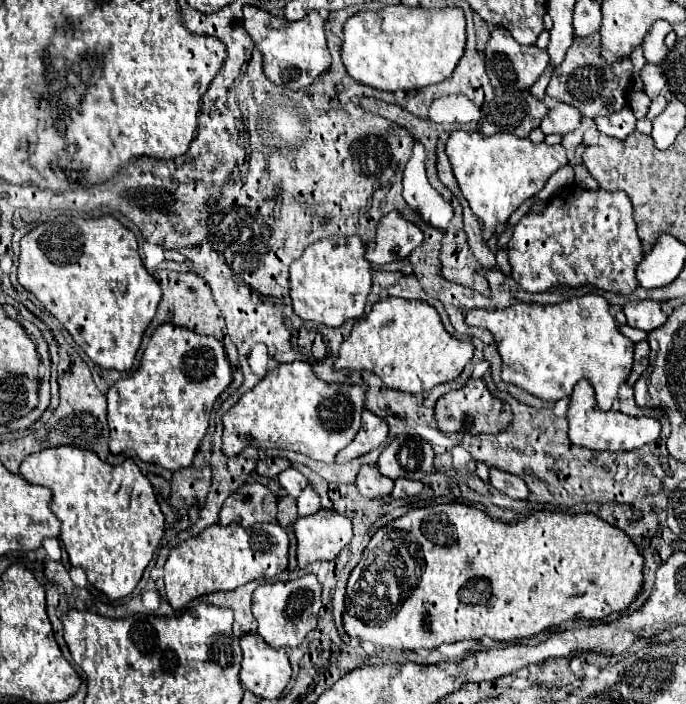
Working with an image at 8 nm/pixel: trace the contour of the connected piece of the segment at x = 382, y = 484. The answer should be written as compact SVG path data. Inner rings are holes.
M363 465L357 475L357 489L369 499L385 497L393 491L393 479L381 475L377 465Z

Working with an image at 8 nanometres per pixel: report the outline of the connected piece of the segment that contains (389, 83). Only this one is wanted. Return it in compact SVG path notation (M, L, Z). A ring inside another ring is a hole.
M391 5L381 11L361 11L347 19L341 59L347 73L375 89L419 89L451 77L465 51L465 13L461 7L425 9Z

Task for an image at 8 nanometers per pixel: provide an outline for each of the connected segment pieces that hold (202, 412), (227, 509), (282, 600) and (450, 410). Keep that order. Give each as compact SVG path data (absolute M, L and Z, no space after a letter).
M163 323L151 335L139 369L107 391L111 453L133 449L141 461L179 471L191 465L217 397L231 383L231 363L215 337Z
M247 483L227 499L219 515L221 525L239 523L275 523L277 521L277 497L261 483Z
M313 573L293 579L293 581L261 583L255 589L253 607L251 607L255 621L257 621L257 633L263 635L263 639L267 639L267 643L271 643L271 647L275 647L275 649L279 649L279 647L291 649L291 647L301 645L301 641L307 637L307 633L317 627L317 617L323 607L321 593L323 593L323 585L319 583L317 575L313 575Z
M469 379L465 387L457 391L449 391L443 397L439 397L435 405L435 419L441 431L459 431L459 433L469 433L469 435L479 435L479 433L499 435L507 431L507 427L511 425L513 413L509 405L505 405L499 397L495 397L487 389L483 379Z

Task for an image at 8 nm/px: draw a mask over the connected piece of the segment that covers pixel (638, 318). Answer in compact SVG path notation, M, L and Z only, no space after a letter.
M651 299L629 301L623 307L623 311L625 311L627 323L631 327L643 329L647 333L661 327L667 321L667 313L661 309L661 301L651 301Z

